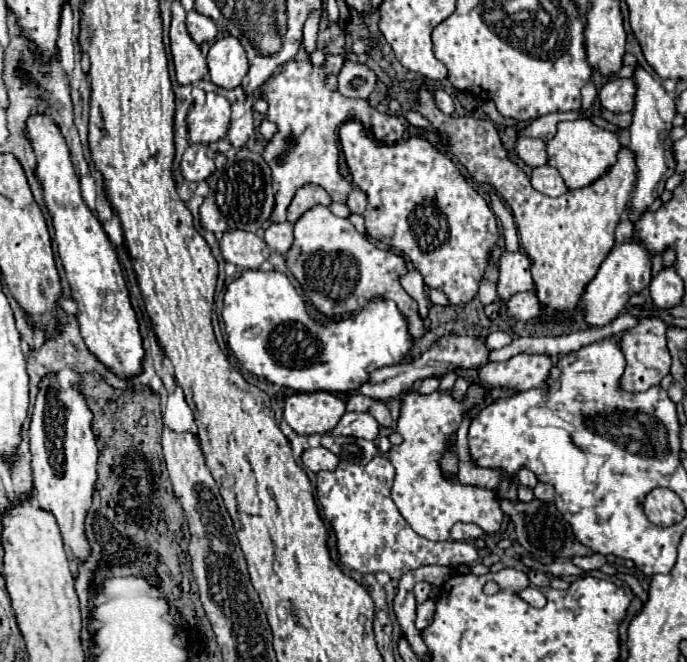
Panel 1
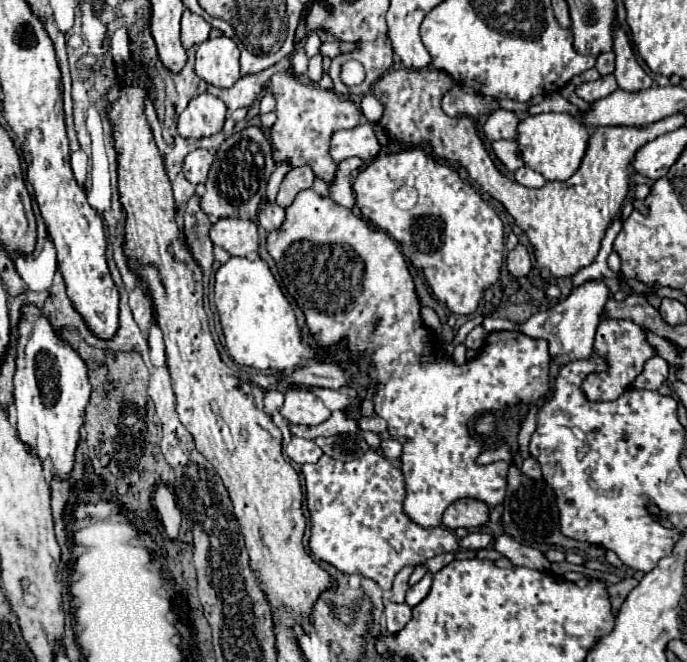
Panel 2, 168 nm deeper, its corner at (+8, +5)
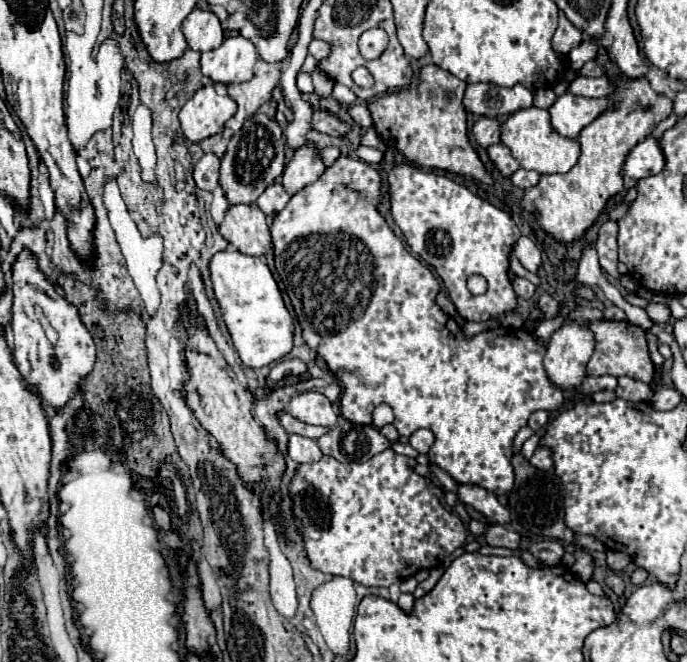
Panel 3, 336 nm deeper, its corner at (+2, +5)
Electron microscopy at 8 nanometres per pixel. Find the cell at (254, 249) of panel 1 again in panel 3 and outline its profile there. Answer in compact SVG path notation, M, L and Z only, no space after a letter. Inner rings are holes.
M257 205L229 207L223 223L219 225L219 233L245 255L261 257L273 247L265 215Z

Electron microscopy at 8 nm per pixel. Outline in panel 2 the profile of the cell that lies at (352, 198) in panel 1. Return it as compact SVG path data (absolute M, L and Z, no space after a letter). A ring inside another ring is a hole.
M361 123L351 131L337 131L331 137L331 157L335 163L347 157L359 157L363 161L373 161L381 149L381 143L373 131L371 123Z

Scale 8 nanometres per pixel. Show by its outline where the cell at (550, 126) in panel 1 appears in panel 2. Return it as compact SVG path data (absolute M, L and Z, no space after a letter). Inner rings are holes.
M497 109L495 113L489 115L489 119L483 125L483 133L489 141L497 141L497 139L513 139L515 137L515 127L519 123L519 117L515 117L515 113L505 111L505 109Z

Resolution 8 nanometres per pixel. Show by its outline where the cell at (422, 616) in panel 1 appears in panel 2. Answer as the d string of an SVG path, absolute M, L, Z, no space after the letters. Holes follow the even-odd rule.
M427 571L425 577L419 583L415 583L413 587L409 587L407 599L405 599L405 603L409 607L415 607L415 603L421 603L423 601L423 595L427 595L427 591L431 589L431 579L433 579L433 575L431 575L431 571Z

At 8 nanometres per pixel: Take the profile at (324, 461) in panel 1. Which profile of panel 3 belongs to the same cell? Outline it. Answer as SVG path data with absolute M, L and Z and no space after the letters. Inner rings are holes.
M301 435L289 437L287 453L297 463L313 463L313 461L319 461L323 457L319 445L313 439L307 439L307 437L301 437Z

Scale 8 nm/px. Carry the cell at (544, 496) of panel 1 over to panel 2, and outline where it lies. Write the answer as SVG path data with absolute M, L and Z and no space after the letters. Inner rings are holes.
M531 455L523 461L521 471L523 471L527 477L531 477L531 479L541 479L541 467L539 467L539 463L537 463Z

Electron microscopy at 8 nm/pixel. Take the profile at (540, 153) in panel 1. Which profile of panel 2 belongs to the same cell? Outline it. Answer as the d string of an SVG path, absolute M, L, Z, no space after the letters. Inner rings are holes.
M501 139L501 141L495 141L491 147L497 159L507 167L507 171L517 171L523 167L523 161L519 159L519 153L515 147L515 139Z

